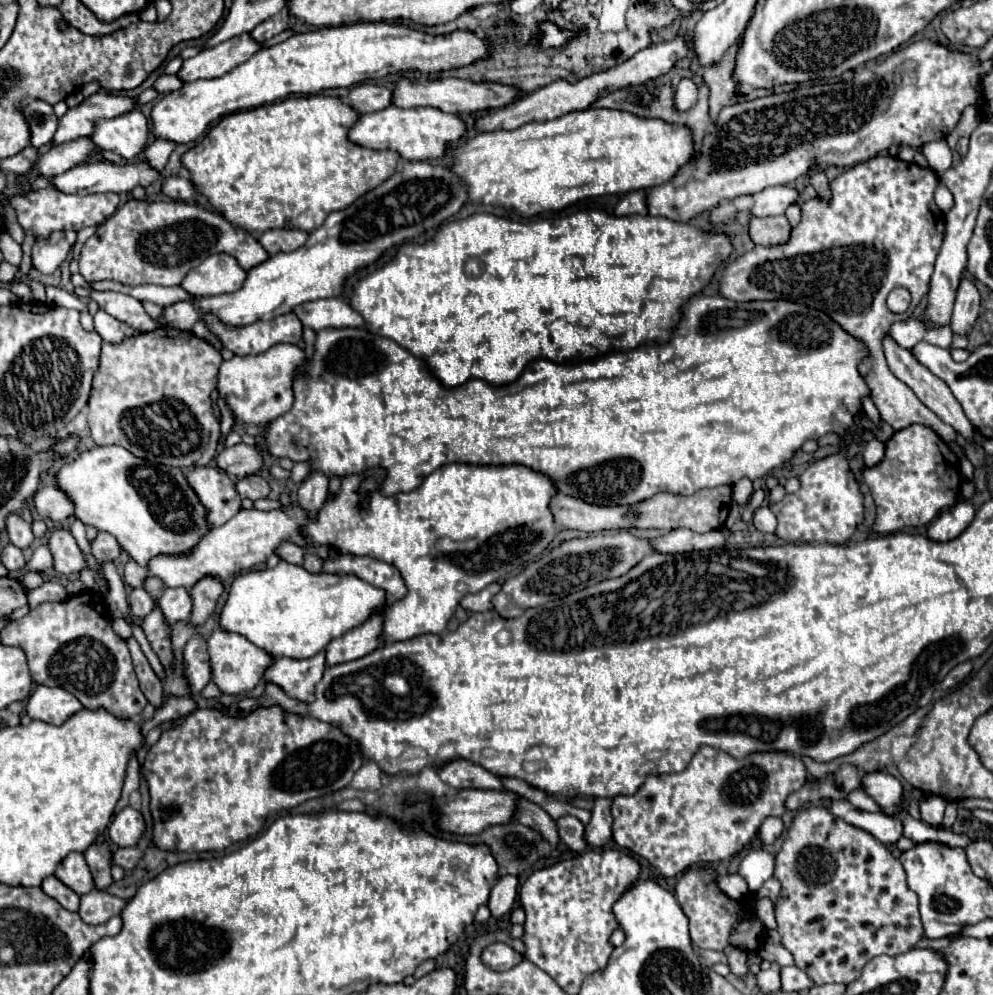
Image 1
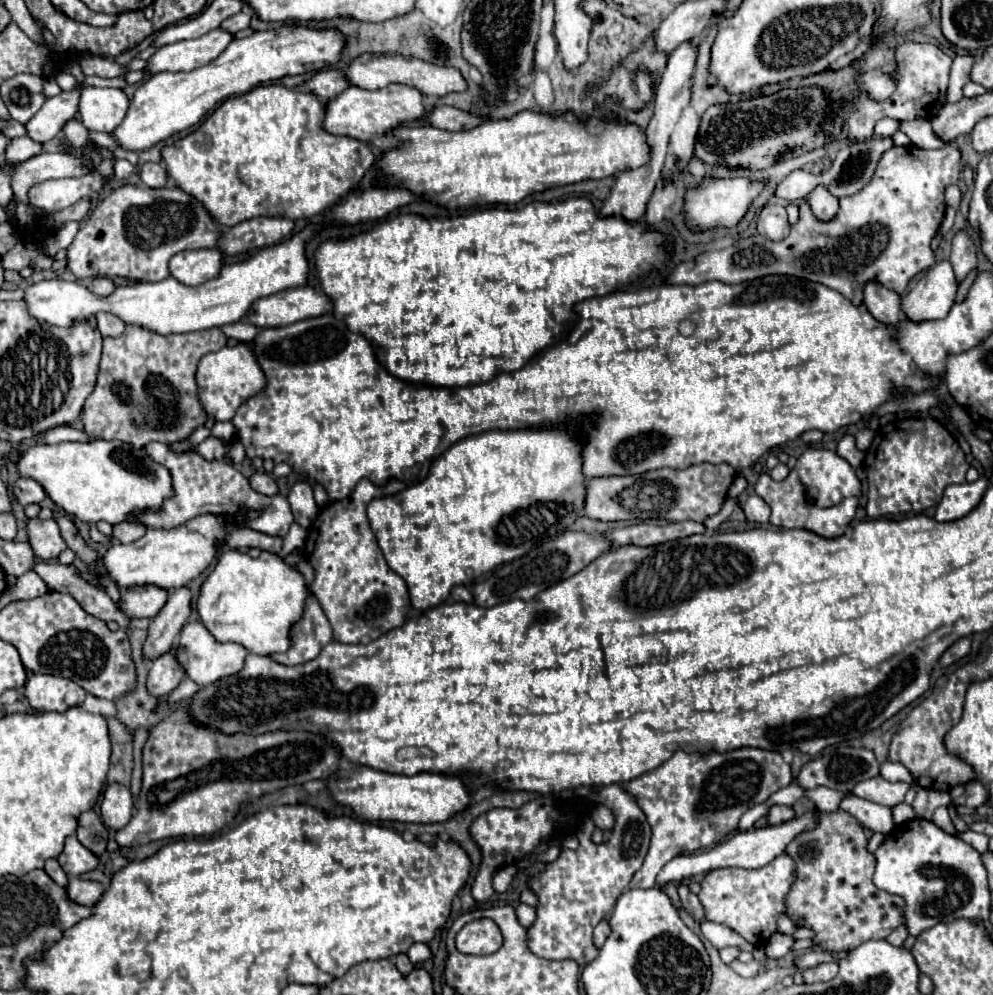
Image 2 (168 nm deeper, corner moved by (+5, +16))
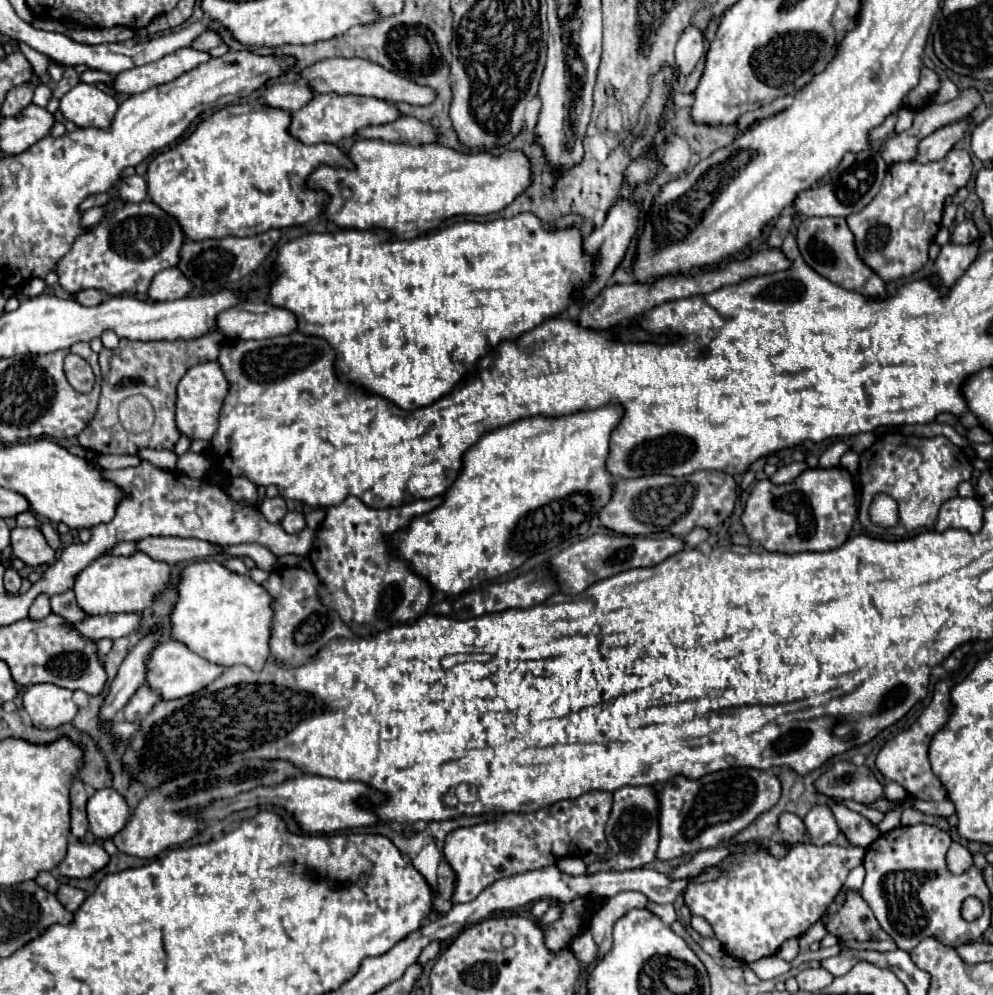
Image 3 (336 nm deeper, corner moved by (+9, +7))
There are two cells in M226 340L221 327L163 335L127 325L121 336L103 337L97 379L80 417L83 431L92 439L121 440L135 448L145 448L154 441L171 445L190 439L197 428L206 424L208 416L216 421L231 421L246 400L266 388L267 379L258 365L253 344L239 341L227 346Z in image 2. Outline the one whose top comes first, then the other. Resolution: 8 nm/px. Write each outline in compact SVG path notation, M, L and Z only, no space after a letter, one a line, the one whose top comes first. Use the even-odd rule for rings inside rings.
M127 325L121 336L103 337L97 379L92 393L85 400L80 417L84 424L83 431L92 439L121 440L135 448L145 448L146 444L154 441L171 445L190 439L197 428L206 424L208 417L198 399L196 372L200 360L206 354L222 349L226 340L221 327L163 335L148 328Z
M240 341L234 346L225 345L222 349L201 358L196 380L198 399L207 415L216 421L231 421L246 400L256 396L267 386L266 375L258 365L254 345Z

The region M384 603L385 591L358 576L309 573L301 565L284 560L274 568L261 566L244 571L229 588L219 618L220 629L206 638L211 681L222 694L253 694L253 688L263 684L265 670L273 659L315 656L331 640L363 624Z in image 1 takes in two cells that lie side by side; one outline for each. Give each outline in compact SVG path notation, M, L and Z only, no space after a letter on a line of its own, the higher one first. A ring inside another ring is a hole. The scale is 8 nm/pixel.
M280 560L274 568L261 566L233 579L219 624L225 632L244 636L272 659L303 660L363 624L384 603L385 591L363 582L358 576L309 573L301 565Z
M215 630L207 640L208 663L211 667L211 681L222 694L231 696L248 696L253 694L255 686L263 684L265 670L269 668L273 659L264 650L256 648L247 638L240 634Z

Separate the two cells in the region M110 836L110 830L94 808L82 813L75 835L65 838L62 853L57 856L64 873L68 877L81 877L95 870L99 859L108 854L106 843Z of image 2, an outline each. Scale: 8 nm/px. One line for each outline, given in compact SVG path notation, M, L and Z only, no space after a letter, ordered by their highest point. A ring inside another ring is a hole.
M94 808L80 815L75 836L96 857L104 858L108 854L106 843L111 832L107 829L101 817L99 818L98 814L94 812Z
M73 835L65 838L64 848L57 859L68 877L81 877L86 872L95 870L100 858L92 854L88 848L78 841L77 836Z

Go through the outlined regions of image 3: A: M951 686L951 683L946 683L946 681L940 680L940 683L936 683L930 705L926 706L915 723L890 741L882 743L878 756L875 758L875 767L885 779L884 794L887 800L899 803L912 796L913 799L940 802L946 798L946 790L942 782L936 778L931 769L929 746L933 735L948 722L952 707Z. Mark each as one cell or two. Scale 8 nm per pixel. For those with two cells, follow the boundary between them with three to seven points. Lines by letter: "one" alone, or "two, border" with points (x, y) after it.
A: two, border (885, 782), (897, 782), (908, 796)

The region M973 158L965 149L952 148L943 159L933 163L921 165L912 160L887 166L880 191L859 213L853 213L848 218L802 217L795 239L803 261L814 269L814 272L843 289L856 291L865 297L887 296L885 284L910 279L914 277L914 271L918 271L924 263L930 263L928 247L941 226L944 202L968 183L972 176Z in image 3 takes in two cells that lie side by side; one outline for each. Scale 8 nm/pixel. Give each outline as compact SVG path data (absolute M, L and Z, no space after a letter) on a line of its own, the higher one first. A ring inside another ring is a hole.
M965 149L948 151L940 161L918 164L915 161L897 163L887 166L880 191L869 205L866 205L859 213L853 213L846 218L846 222L855 237L856 250L862 261L873 269L885 281L885 284L895 280L906 280L914 277L912 273L918 271L924 263L930 263L929 249L934 237L941 226L942 214L947 197L954 196L957 191L966 186L972 176L972 155Z
M802 217L795 239L799 253L806 265L835 285L856 291L865 297L883 298L887 296L885 281L862 261L856 250L855 237L850 231L846 218L842 217Z

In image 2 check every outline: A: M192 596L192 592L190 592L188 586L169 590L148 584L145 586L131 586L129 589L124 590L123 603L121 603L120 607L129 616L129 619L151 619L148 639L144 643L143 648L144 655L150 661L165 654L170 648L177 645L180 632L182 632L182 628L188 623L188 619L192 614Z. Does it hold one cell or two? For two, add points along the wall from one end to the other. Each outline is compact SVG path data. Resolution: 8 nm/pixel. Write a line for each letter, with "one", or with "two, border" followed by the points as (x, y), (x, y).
A: two, border (170, 590), (161, 610), (151, 619)

